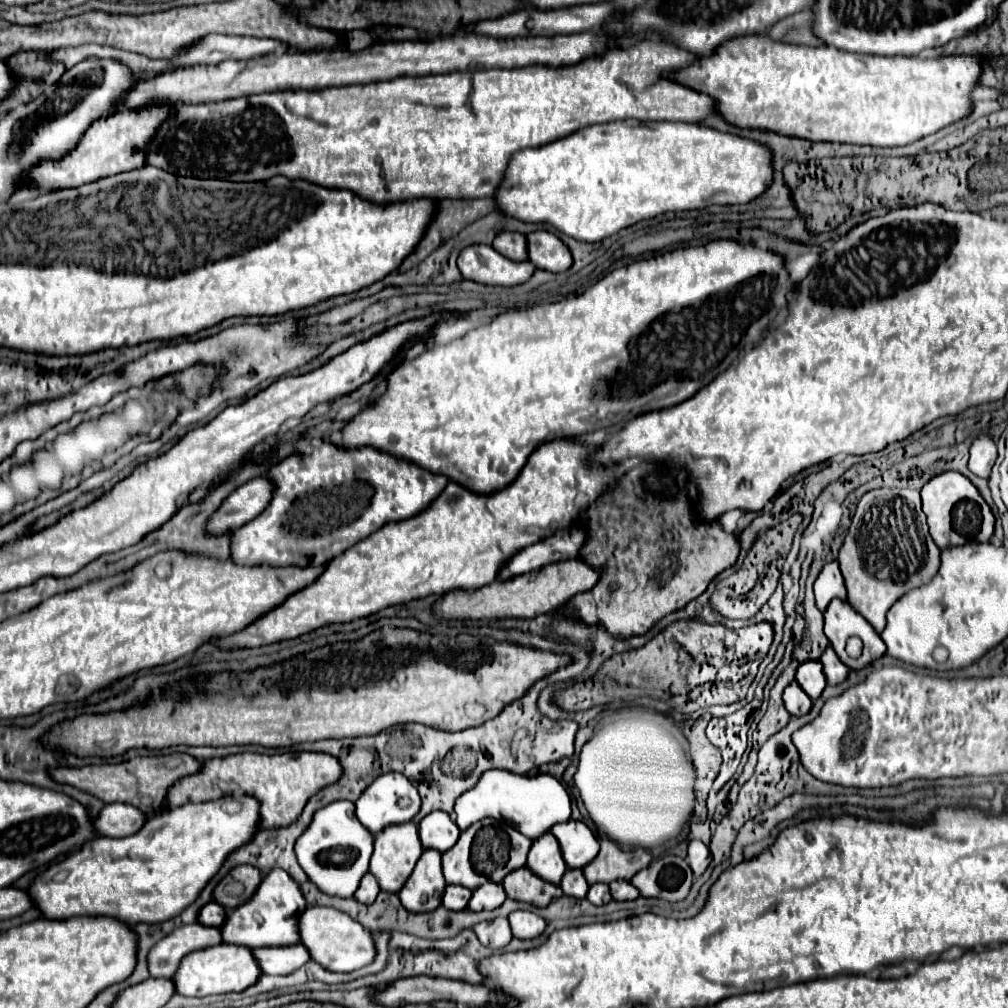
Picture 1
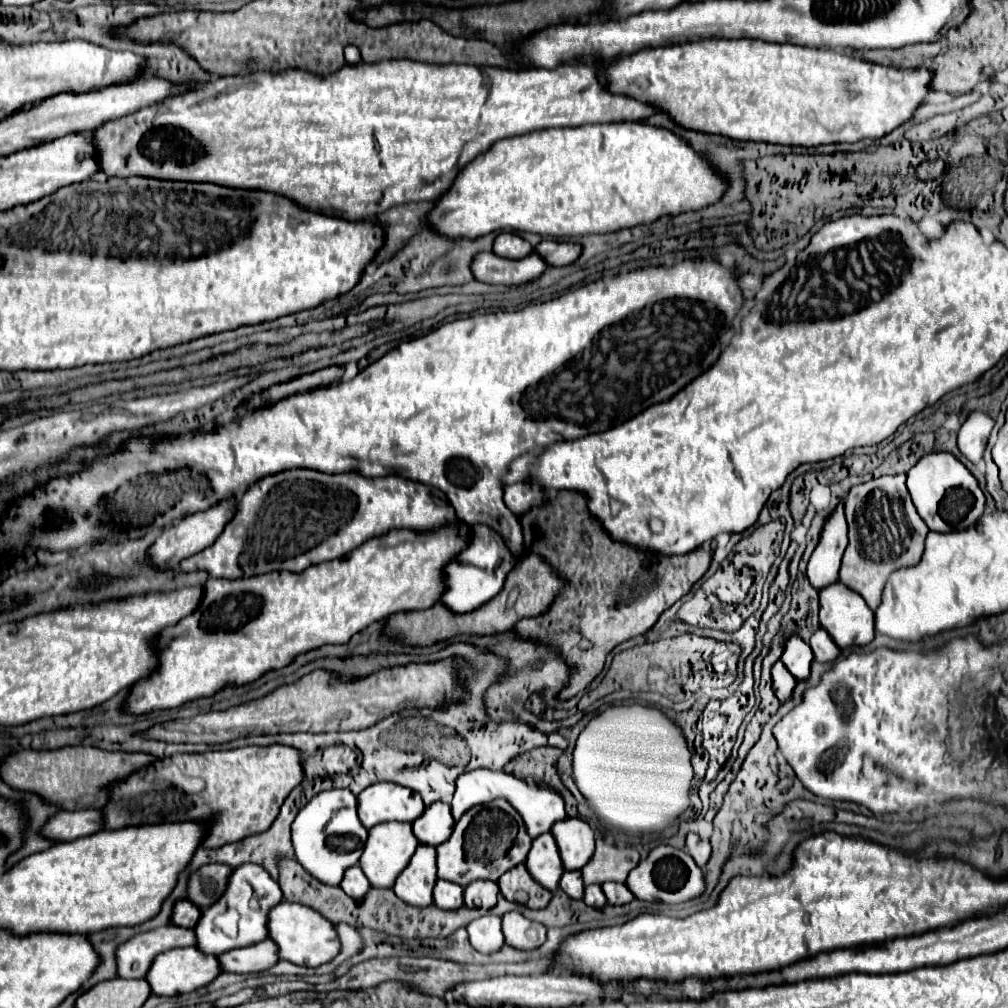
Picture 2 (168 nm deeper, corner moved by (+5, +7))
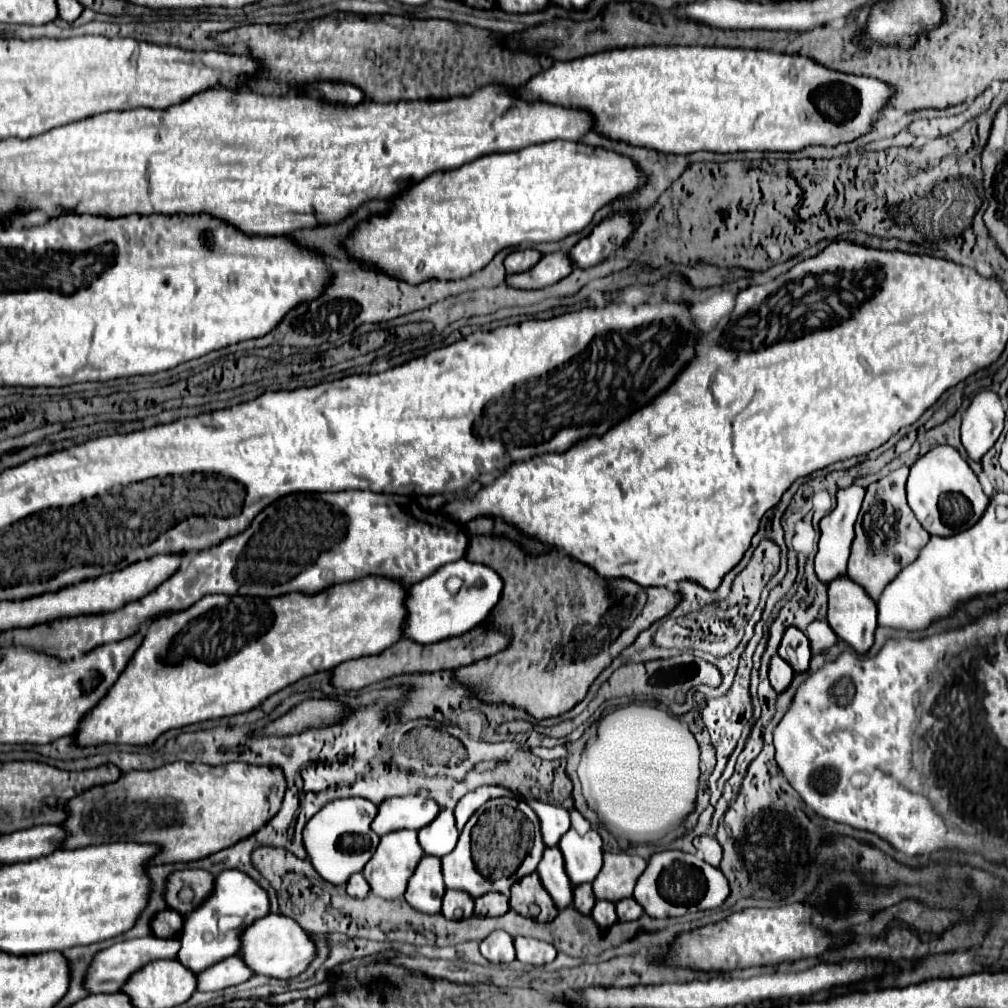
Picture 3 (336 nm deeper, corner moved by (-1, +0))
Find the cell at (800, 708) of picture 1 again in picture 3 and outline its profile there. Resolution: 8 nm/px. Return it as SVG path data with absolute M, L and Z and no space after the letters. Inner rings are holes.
M774 655L772 661L770 661L770 683L772 683L774 691L776 693L786 691L786 687L790 687L792 679L794 679L792 667L784 659L780 659L778 655Z

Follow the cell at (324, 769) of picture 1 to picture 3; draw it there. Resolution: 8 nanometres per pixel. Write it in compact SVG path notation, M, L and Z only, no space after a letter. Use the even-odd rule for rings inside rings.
M170 763L170 765L164 765L160 769L154 769L154 771L128 771L124 773L116 783L106 783L106 785L98 785L98 787L92 787L90 791L84 791L82 795L78 795L76 799L72 799L68 803L68 811L70 811L70 817L66 823L62 823L62 827L68 831L68 839L66 839L66 847L64 849L76 849L76 847L86 847L86 845L98 845L98 843L114 843L114 841L134 841L134 843L158 843L162 845L162 853L158 857L154 857L152 865L162 865L162 863L174 863L174 861L198 861L198 859L204 859L220 849L226 849L226 847L232 847L234 843L238 843L240 839L246 839L246 835L254 835L254 831L258 831L258 827L266 825L274 815L276 811L280 811L280 805L282 805L282 799L284 799L284 791L286 791L286 777L284 777L284 771L280 767L268 767L268 765L248 765L248 763L226 763L226 765L218 765L218 767L212 767L212 765L202 765L202 763Z

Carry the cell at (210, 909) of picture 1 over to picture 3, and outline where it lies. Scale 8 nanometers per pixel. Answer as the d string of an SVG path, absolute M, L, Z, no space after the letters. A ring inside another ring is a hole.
M166 909L154 917L152 933L156 937L164 937L164 939L178 939L178 935L182 931L182 923L184 923L184 917L178 915L178 911Z

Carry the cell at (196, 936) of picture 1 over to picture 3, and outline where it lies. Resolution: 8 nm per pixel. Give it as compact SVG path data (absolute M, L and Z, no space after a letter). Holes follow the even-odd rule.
M156 935L116 943L112 947L108 947L108 949L100 951L94 957L94 961L92 961L90 969L88 969L86 987L90 989L90 993L118 993L122 989L122 985L130 979L130 975L140 971L146 963L152 963L156 959L176 959L178 947L180 947L178 939L158 939Z

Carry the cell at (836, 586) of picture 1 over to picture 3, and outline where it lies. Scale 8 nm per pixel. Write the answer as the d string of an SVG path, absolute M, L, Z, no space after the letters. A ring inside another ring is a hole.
M850 485L846 489L840 489L838 491L838 505L836 505L836 509L820 521L820 533L822 535L820 535L818 553L816 553L816 575L818 575L818 581L830 583L830 581L846 575L846 563L848 563L852 539L854 539L854 523L856 523L862 499L864 499L864 489L862 487Z

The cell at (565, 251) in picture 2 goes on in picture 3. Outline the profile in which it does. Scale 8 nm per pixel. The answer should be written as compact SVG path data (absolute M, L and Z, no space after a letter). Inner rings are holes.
M612 215L608 221L602 221L594 231L584 237L578 245L574 245L568 253L572 265L590 269L602 263L610 253L614 253L632 231L630 215Z

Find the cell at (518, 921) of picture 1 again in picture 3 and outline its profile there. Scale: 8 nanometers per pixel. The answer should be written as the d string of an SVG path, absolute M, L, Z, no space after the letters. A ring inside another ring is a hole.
M514 937L514 947L516 947L516 959L522 963L530 965L544 965L554 961L556 949L552 943L534 939L534 937Z

